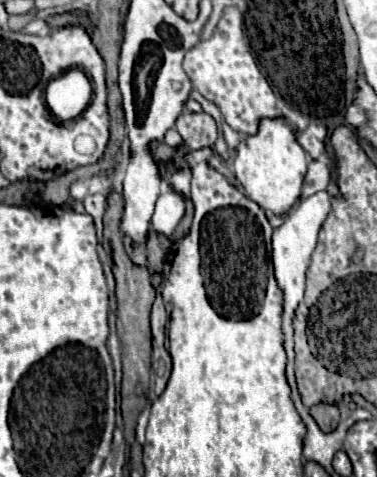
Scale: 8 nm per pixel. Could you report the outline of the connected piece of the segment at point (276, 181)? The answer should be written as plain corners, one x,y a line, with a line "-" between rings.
289,116
261,118
257,134
245,136
235,148
235,176
247,198
275,214
293,208
307,172
307,154
297,140
297,124

